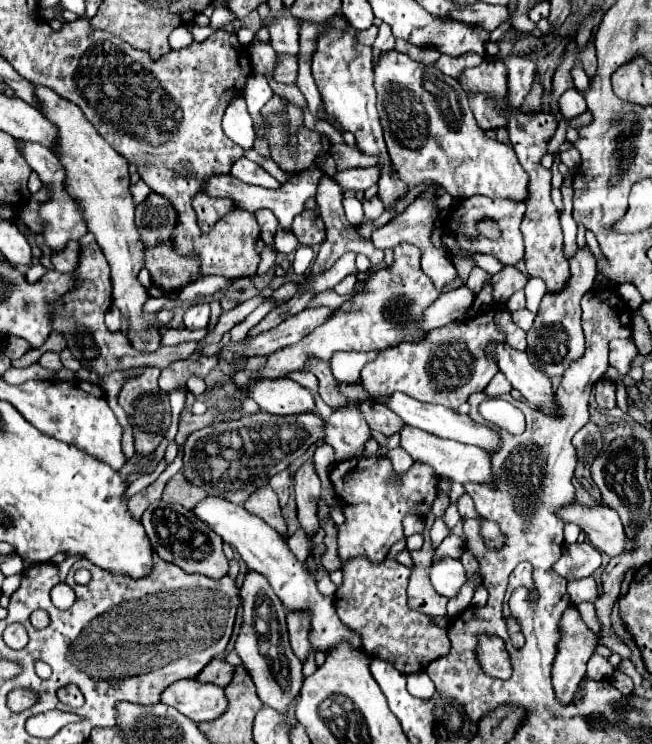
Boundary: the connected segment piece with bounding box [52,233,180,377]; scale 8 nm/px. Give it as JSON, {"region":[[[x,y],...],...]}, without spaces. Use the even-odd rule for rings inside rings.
{"region":[[[92,233],[84,235],[80,239],[80,265],[76,269],[76,277],[80,277],[80,287],[66,293],[60,301],[56,301],[52,305],[54,313],[52,313],[52,329],[64,333],[66,341],[68,341],[68,349],[72,351],[72,355],[76,359],[82,361],[84,367],[88,367],[90,371],[96,371],[100,377],[116,371],[116,369],[130,369],[130,367],[140,367],[140,365],[154,365],[154,367],[168,367],[172,361],[180,359],[180,355],[176,353],[178,345],[170,343],[172,339],[168,339],[168,335],[164,337],[160,349],[156,353],[138,353],[126,339],[124,333],[112,333],[106,325],[104,325],[104,315],[106,311],[112,307],[112,281],[110,281],[110,265],[100,249],[100,245],[96,243],[96,239],[92,237]]]}

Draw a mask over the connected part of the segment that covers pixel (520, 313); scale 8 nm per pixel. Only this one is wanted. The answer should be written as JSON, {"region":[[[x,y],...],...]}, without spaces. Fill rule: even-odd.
{"region":[[[527,309],[518,310],[515,313],[515,323],[525,332],[532,327],[536,314]]]}

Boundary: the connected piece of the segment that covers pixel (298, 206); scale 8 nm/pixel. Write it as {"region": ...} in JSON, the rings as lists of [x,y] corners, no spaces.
{"region":[[[312,165],[312,169],[306,169],[306,171],[300,171],[296,175],[290,177],[288,183],[284,183],[280,189],[264,189],[264,187],[256,187],[256,185],[246,185],[242,183],[240,179],[232,177],[232,175],[214,175],[206,187],[202,189],[206,195],[210,197],[230,197],[240,209],[246,209],[250,213],[258,211],[258,209],[270,209],[276,219],[286,227],[290,229],[292,225],[292,219],[304,211],[304,203],[316,195],[316,187],[318,187],[318,167]]]}

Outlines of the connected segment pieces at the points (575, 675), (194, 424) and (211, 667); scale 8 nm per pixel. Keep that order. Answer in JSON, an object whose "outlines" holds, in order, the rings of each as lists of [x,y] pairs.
{"outlines":[[[[570,607],[562,621],[560,621],[560,629],[562,629],[562,639],[558,645],[558,655],[554,659],[554,669],[552,669],[552,685],[556,689],[556,699],[560,701],[560,705],[568,705],[568,701],[574,699],[574,693],[586,673],[586,663],[588,657],[592,657],[596,645],[598,645],[598,635],[594,631],[590,631],[584,621],[580,619],[576,607]]],[[[188,393],[186,407],[184,407],[182,415],[180,415],[180,429],[178,429],[178,433],[176,433],[176,443],[178,443],[178,445],[184,443],[184,437],[188,437],[188,433],[194,433],[196,429],[202,429],[202,427],[214,423],[214,419],[216,419],[216,411],[214,411],[214,409],[208,409],[208,413],[206,413],[206,415],[200,415],[200,417],[198,417],[198,415],[192,415],[192,413],[190,413],[190,407],[192,407],[194,401],[196,401],[196,397]]],[[[212,659],[204,669],[202,673],[198,675],[200,681],[204,683],[214,683],[214,685],[220,685],[220,687],[226,687],[234,677],[234,667],[228,665],[224,659]]]]}

